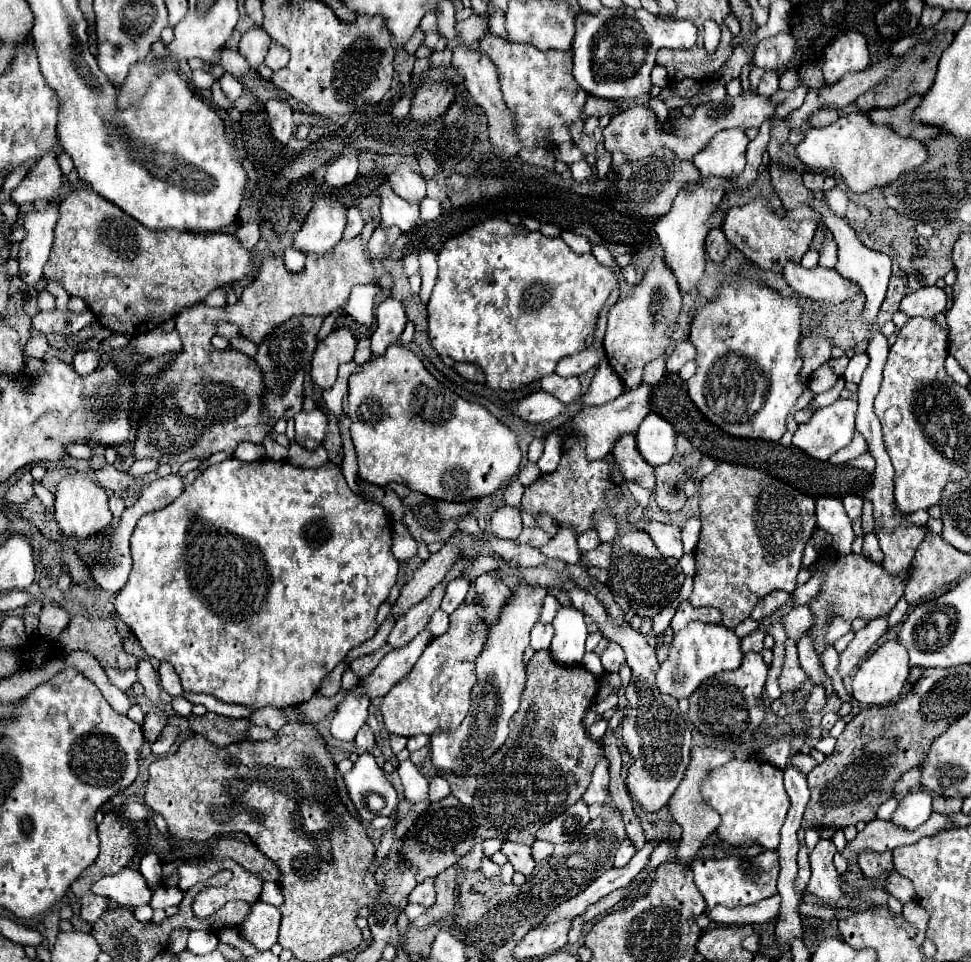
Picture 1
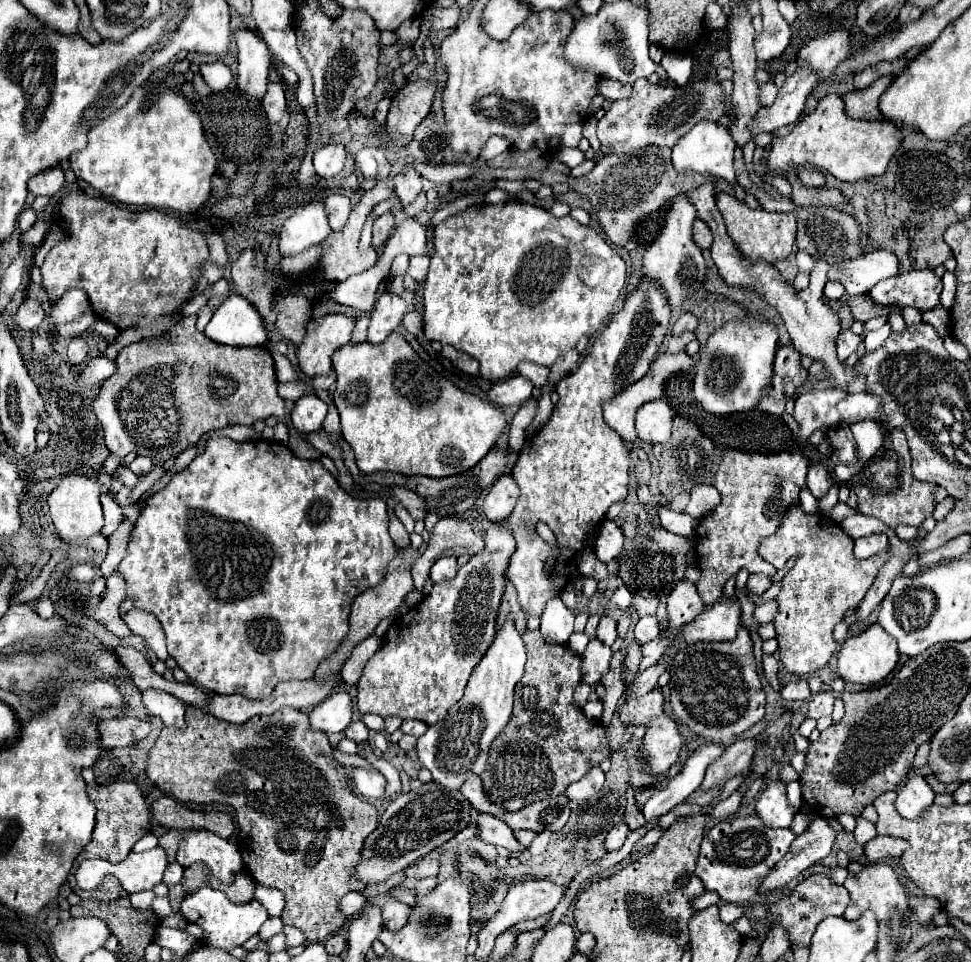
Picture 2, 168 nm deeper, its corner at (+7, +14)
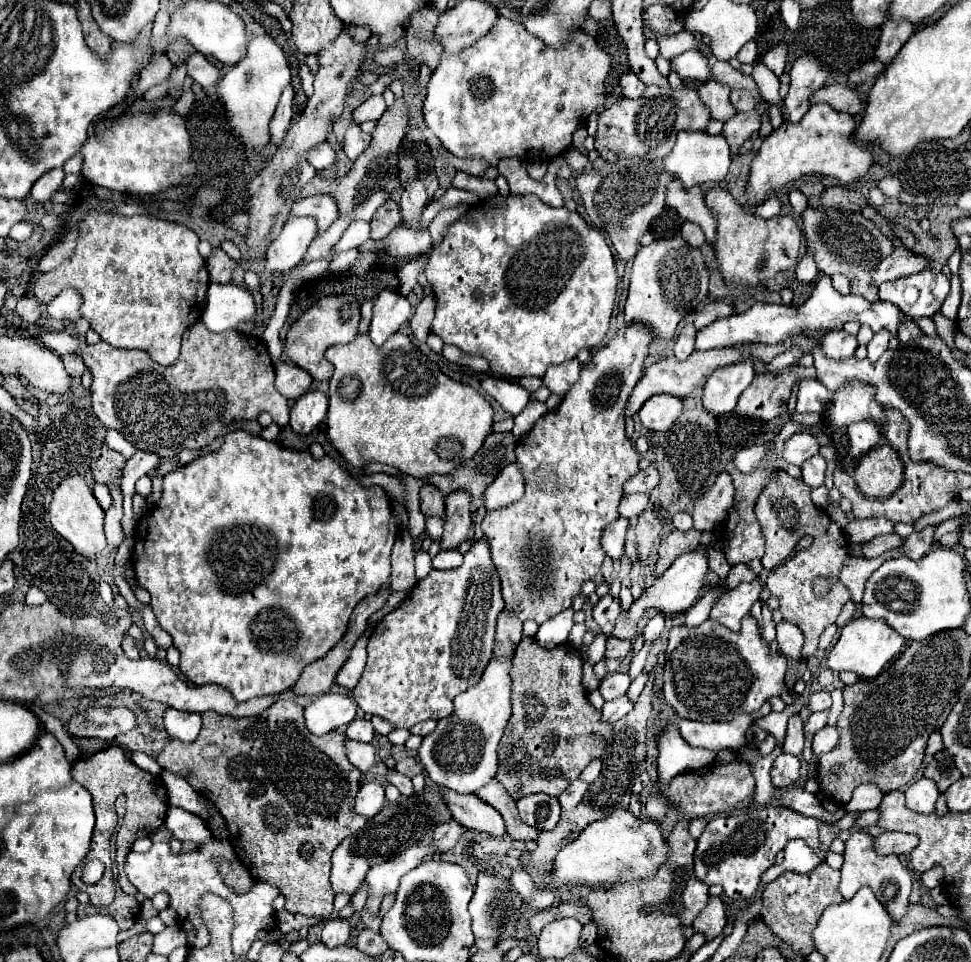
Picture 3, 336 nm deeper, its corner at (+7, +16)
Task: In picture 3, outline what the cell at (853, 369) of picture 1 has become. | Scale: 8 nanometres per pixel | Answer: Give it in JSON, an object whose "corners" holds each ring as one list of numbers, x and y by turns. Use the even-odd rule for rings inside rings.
{"corners":[[830,330,824,334,822,348,824,354,830,358,848,358,858,348,858,342,856,336,848,334,846,330]]}

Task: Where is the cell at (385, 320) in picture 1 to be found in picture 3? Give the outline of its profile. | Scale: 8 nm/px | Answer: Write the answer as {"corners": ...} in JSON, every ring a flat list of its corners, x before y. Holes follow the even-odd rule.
{"corners":[[382,290,374,302,374,314,368,332,372,342,382,346,388,336,398,332,398,328,410,320,410,310,412,306,402,294]]}

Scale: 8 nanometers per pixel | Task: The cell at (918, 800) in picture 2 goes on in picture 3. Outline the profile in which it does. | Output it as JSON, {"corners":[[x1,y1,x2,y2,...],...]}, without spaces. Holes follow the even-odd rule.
{"corners":[[920,778,904,790,904,796,906,796,906,808,910,808,918,814,930,814,930,812,934,812,936,798,940,796,940,792,932,780]]}

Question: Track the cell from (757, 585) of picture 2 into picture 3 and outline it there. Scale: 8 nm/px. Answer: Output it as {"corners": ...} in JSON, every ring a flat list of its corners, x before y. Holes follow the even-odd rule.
{"corners":[[736,564,736,566,732,566,732,570,726,578,726,586,736,588,740,582,750,582,750,580,756,580,756,578,758,576,746,564]]}

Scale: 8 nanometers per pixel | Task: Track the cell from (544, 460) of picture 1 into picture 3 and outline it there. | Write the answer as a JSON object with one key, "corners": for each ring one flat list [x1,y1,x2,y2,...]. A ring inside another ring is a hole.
{"corners":[[573,358,570,362,558,364,558,366,550,368,550,370,546,372,546,376,542,378,542,380,544,380,544,386,546,386,550,392,554,392,554,394,564,396,564,392,570,390,570,386,574,384,574,380,579,378,580,370,581,364,576,358]]}

